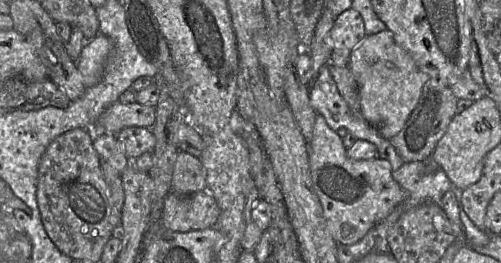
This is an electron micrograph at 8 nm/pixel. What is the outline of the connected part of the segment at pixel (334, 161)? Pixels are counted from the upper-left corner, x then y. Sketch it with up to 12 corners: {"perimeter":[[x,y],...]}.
{"perimeter":[[316,115],[308,157],[328,231],[352,245],[406,197]]}

